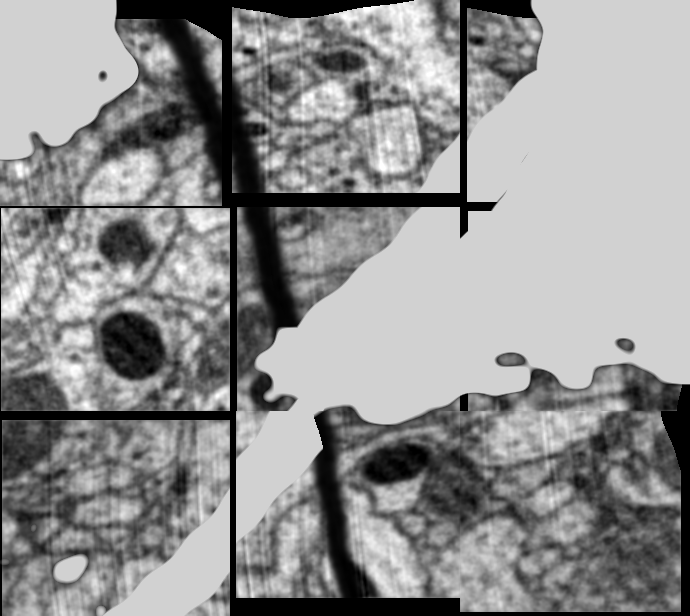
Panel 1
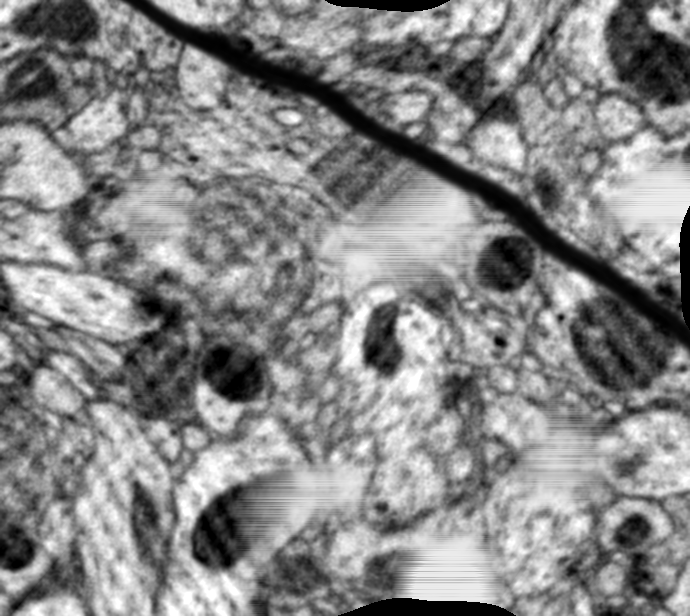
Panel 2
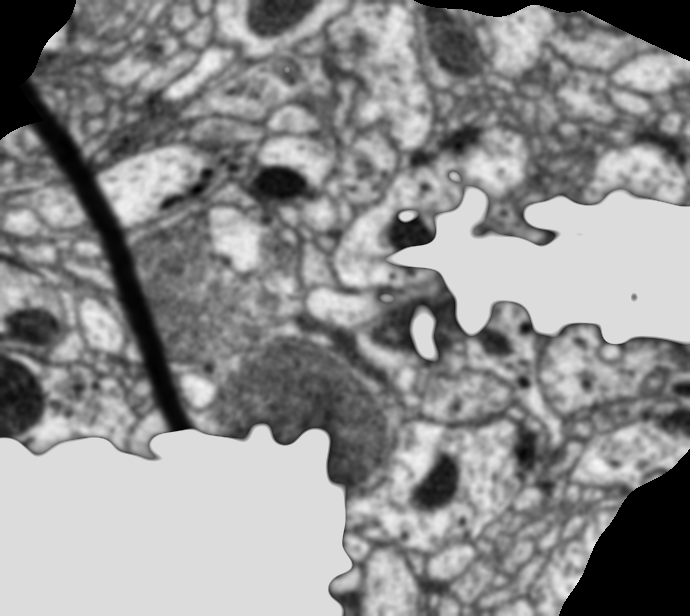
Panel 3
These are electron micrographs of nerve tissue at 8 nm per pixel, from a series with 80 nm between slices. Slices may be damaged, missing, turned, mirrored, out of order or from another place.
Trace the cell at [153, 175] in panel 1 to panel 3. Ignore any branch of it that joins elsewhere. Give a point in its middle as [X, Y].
[442, 566]

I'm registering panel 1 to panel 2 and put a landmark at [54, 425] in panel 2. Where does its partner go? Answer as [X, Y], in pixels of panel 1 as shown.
[560, 560]

